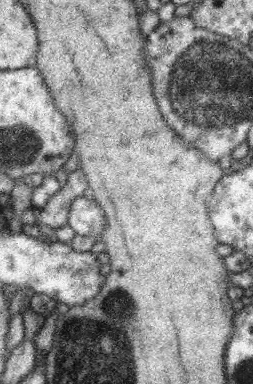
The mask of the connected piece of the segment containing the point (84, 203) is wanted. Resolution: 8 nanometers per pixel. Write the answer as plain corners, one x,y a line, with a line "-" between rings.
88,195
74,198
70,202
67,224
78,236
99,236
104,221
102,210

